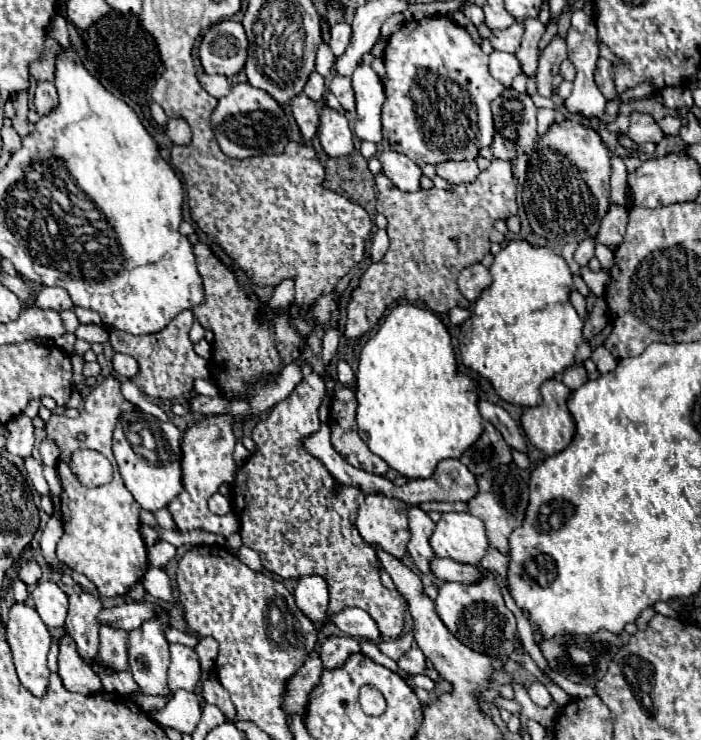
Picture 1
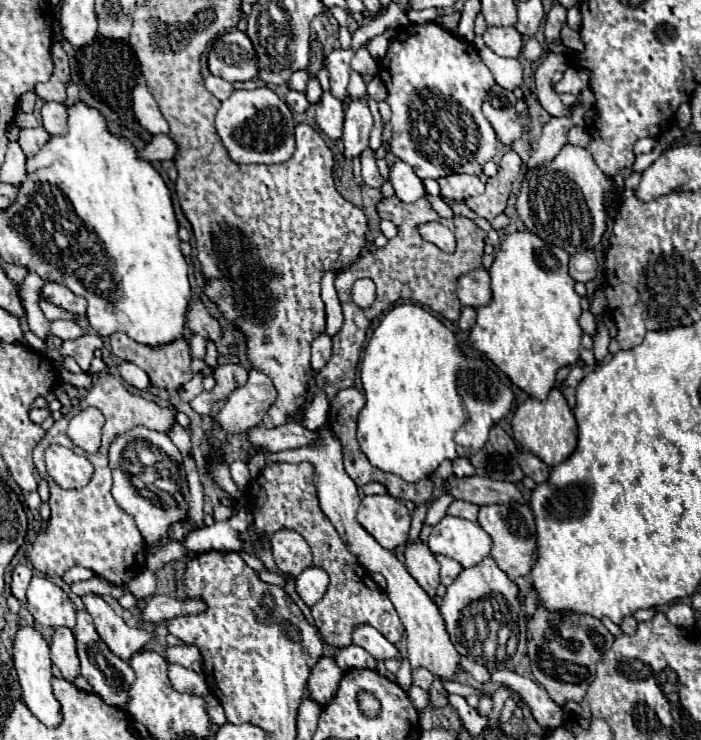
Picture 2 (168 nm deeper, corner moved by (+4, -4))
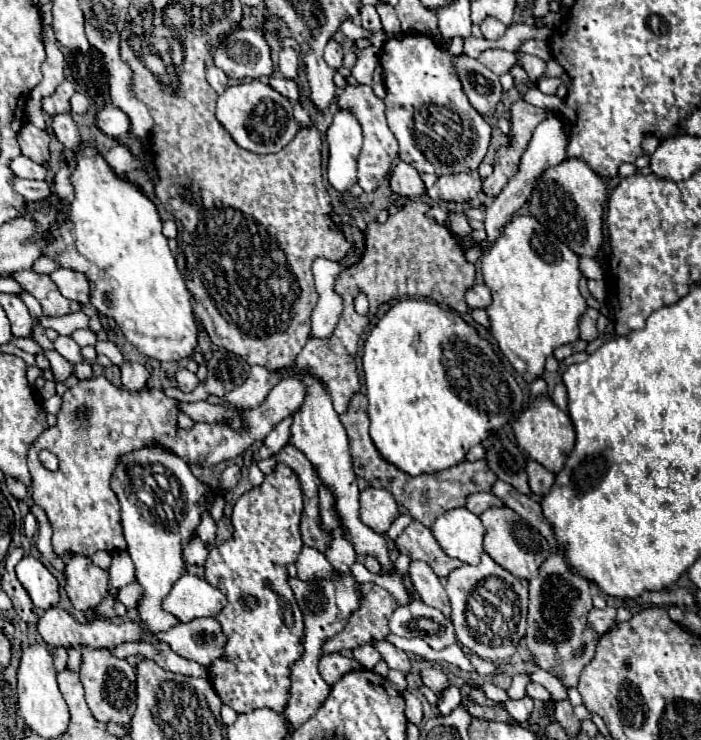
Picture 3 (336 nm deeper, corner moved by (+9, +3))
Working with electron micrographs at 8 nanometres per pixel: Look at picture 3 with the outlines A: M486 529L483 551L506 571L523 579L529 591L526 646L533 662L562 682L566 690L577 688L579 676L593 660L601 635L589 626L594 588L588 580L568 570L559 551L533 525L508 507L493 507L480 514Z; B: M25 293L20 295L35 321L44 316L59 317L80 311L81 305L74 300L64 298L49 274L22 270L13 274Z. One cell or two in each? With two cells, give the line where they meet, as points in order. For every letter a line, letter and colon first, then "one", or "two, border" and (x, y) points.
A: two, border (555, 551), (539, 566), (537, 573), (525, 582)
B: two, border (25, 292), (27, 291), (39, 303), (44, 315)

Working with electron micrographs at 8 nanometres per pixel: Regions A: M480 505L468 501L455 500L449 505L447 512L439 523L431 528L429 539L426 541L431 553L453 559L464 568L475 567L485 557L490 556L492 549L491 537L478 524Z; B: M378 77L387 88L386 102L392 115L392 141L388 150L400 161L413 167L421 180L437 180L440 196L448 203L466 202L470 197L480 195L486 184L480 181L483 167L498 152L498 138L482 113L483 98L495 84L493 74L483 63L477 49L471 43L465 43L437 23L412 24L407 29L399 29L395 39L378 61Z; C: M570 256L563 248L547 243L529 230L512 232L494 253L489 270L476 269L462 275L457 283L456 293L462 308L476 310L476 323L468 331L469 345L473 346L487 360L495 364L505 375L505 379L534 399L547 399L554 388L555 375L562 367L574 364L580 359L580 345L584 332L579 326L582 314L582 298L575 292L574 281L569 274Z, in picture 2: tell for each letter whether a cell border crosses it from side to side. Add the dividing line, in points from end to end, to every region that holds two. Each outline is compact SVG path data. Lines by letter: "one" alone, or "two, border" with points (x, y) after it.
A: two, border (446, 514), (462, 518), (477, 522)
B: two, border (478, 176), (468, 173), (453, 173), (436, 179)
C: two, border (488, 270), (491, 297), (486, 304), (476, 310)

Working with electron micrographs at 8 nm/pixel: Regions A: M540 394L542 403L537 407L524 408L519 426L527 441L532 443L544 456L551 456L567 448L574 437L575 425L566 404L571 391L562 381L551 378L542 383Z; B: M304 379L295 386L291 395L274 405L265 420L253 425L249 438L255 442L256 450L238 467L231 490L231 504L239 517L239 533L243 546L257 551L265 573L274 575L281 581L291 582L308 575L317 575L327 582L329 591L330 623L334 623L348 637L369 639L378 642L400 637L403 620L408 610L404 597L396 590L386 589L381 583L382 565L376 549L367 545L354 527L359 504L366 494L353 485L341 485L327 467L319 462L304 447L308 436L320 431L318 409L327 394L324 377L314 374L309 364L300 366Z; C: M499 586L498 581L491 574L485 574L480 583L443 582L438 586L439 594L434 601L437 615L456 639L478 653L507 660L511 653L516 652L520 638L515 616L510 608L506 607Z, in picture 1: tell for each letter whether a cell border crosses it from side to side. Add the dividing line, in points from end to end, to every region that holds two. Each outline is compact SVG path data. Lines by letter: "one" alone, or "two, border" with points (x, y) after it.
A: one
B: two, border (330, 616), (347, 606), (362, 608), (374, 620), (381, 638)
C: one

